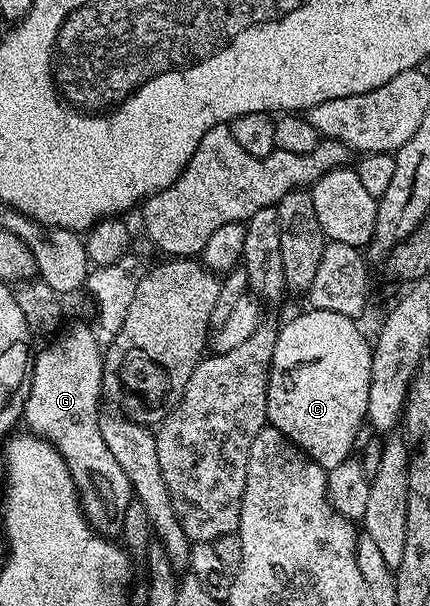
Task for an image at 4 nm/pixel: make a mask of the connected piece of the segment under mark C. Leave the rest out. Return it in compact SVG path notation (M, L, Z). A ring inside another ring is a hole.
M304 309L276 332L274 355L268 374L266 409L268 423L305 451L325 472L342 465L352 454L356 434L368 418L372 343L360 332L359 322L342 313Z

